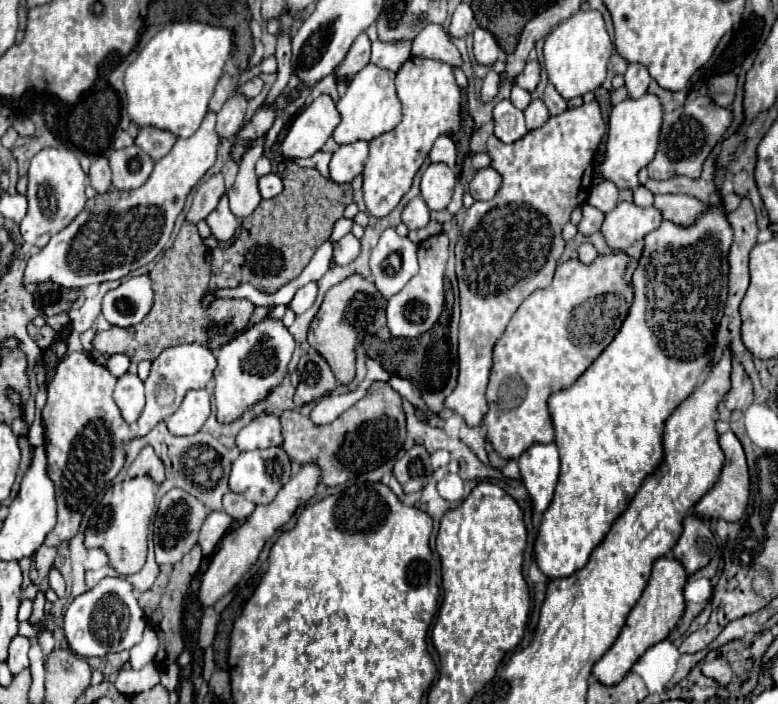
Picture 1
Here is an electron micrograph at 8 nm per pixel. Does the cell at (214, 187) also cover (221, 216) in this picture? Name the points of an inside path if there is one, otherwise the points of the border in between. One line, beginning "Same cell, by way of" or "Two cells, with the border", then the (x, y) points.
Two cells, with the border (205, 220), (206, 217), (218, 206), (218, 201), (220, 200), (220, 197), (222, 197), (222, 195), (224, 194)

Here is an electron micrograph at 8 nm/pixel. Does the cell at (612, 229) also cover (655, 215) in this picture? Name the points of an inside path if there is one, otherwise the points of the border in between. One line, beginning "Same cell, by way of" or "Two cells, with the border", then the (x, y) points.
Same cell, by way of (642, 219)

